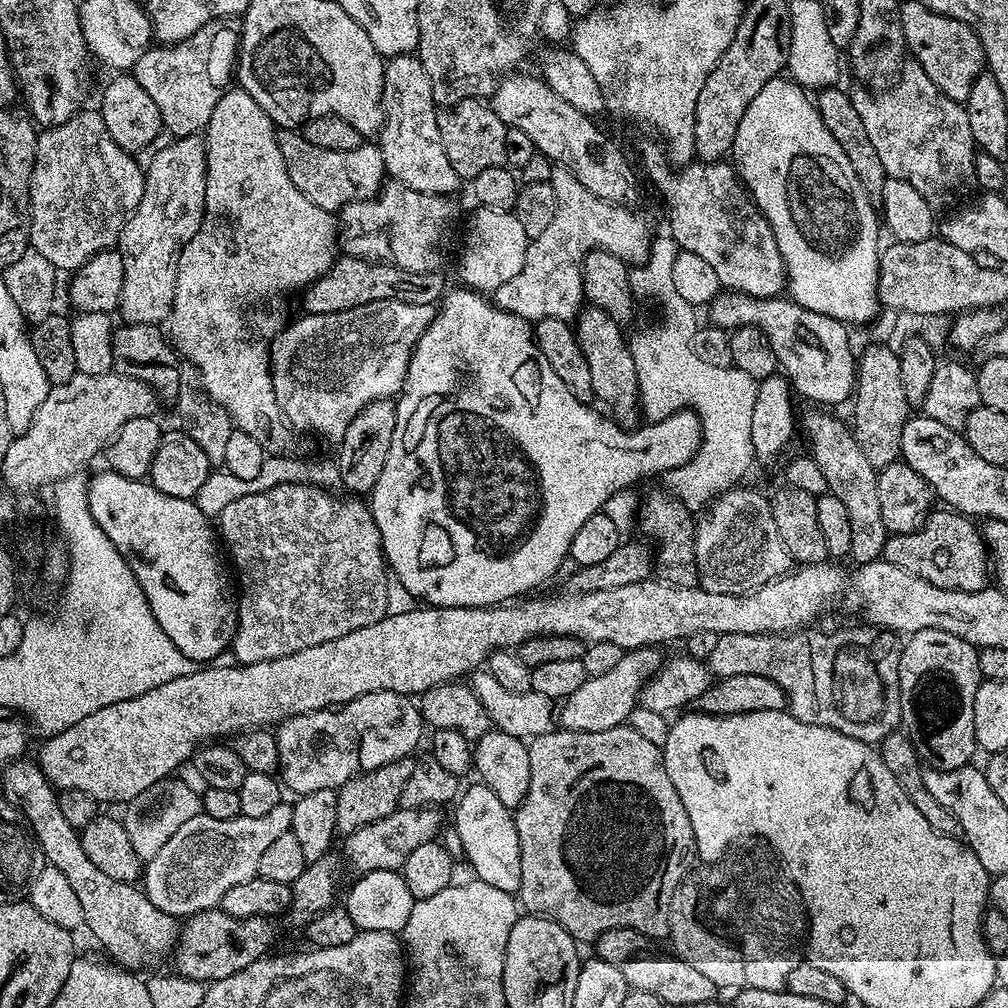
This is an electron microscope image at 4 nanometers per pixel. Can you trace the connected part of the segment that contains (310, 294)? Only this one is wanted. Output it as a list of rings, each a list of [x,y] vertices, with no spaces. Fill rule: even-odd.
[[[341,255],[332,263],[332,269],[327,274],[303,289],[303,311],[307,314],[330,314],[352,310],[354,306],[366,306],[366,302],[391,300],[393,297],[407,304],[435,305],[446,292],[442,277],[440,272],[411,272],[387,262]]]

